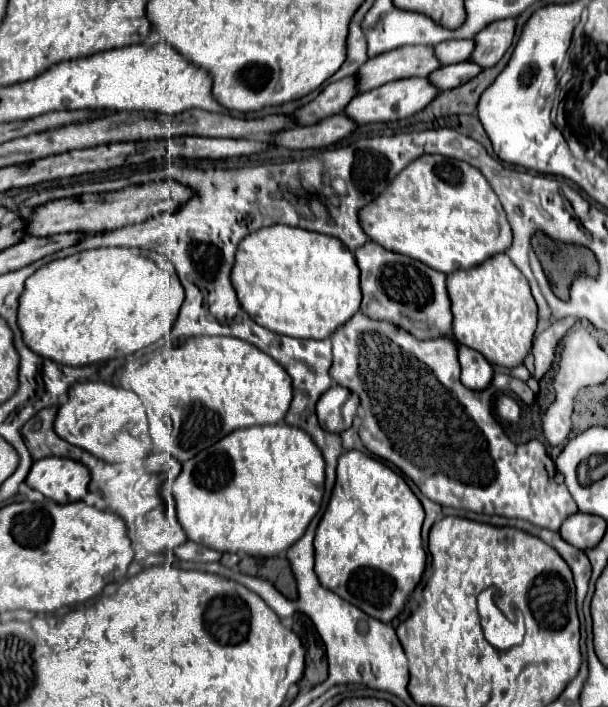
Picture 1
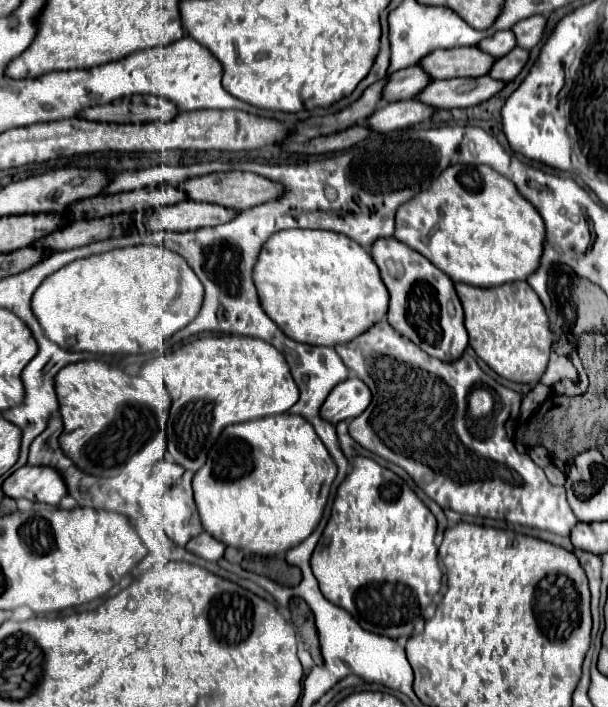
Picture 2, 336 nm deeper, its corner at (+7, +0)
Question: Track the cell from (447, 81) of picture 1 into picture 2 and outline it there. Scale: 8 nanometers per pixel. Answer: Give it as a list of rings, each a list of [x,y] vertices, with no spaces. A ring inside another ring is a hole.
[[[514,48],[512,52],[508,52],[506,56],[502,56],[502,58],[498,58],[494,62],[494,68],[490,70],[490,76],[496,78],[496,80],[510,82],[510,80],[514,80],[522,72],[522,68],[526,66],[528,58],[530,58],[528,50]]]

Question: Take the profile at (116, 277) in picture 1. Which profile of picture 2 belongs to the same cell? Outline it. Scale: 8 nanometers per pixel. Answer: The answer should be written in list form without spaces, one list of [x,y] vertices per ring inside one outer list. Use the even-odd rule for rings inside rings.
[[[128,246],[128,248],[110,250],[106,254],[94,254],[94,256],[88,256],[88,258],[82,258],[82,260],[74,260],[68,266],[60,268],[58,272],[50,274],[40,284],[40,288],[34,292],[32,310],[34,310],[36,318],[40,320],[46,336],[52,342],[56,342],[58,346],[66,348],[66,350],[80,350],[80,352],[94,352],[94,354],[148,354],[148,352],[158,350],[164,344],[166,338],[170,338],[178,330],[186,328],[198,316],[198,312],[202,308],[202,296],[204,296],[202,282],[198,280],[194,270],[188,266],[188,262],[180,254],[176,254],[176,252],[172,252],[172,250],[164,248],[164,246]]]

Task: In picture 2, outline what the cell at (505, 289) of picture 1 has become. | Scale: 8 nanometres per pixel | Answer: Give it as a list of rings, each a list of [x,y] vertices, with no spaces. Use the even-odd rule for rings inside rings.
[[[508,282],[494,288],[456,284],[456,292],[464,306],[470,346],[478,358],[506,380],[538,384],[548,366],[554,334],[548,326],[548,314],[530,284]]]

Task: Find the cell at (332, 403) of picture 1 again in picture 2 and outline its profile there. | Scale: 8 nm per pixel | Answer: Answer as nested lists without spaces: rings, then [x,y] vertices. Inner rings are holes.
[[[356,376],[340,382],[320,408],[320,416],[332,424],[360,416],[372,400],[372,392]]]

